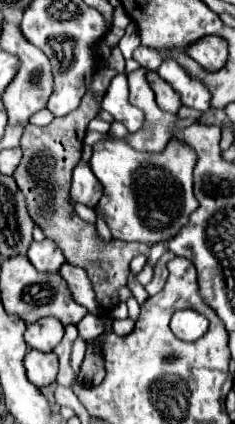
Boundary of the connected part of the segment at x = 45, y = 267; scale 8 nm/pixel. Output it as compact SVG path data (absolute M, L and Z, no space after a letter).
M52 240L44 242L32 242L28 250L28 260L34 264L38 272L58 272L60 266L66 262L64 254L58 250L58 246Z

